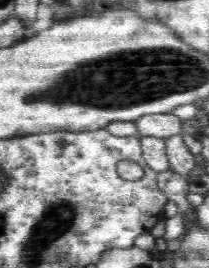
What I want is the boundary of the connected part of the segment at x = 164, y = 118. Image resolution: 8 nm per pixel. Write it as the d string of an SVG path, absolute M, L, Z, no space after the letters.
M147 114L135 120L139 137L153 136L163 140L171 136L183 135L183 121L173 115L165 114Z

